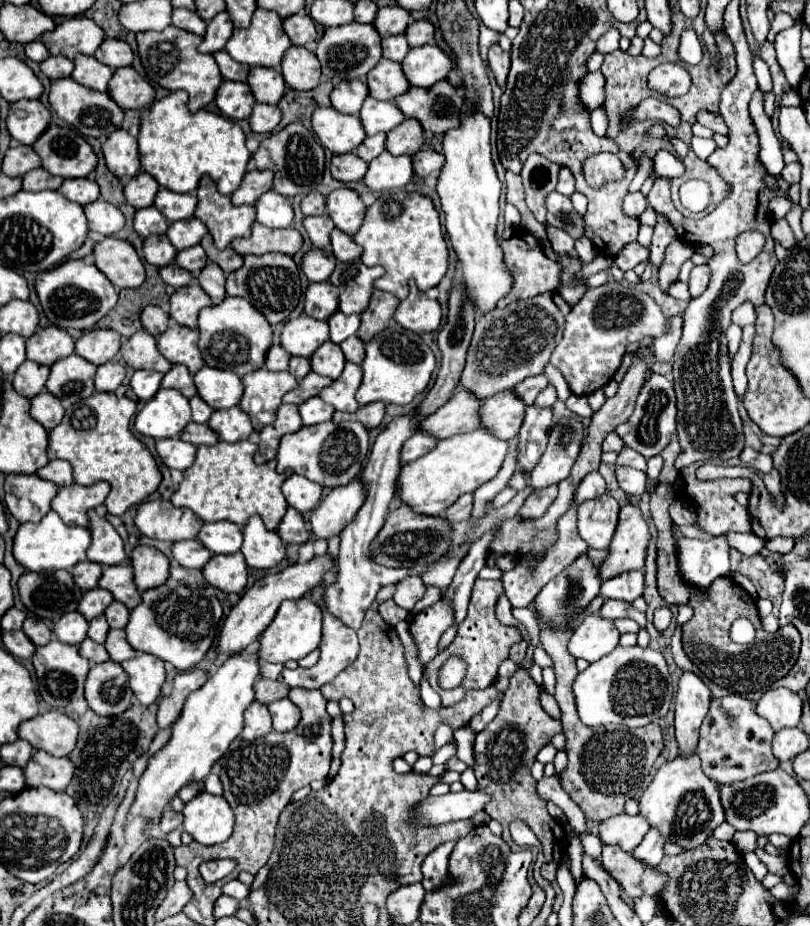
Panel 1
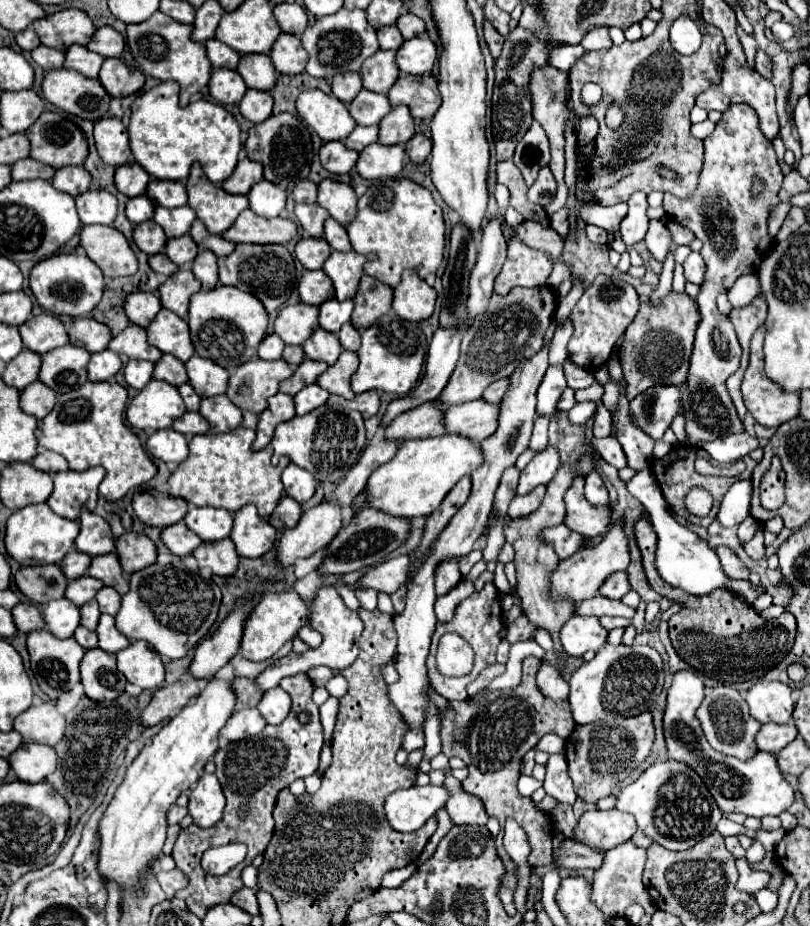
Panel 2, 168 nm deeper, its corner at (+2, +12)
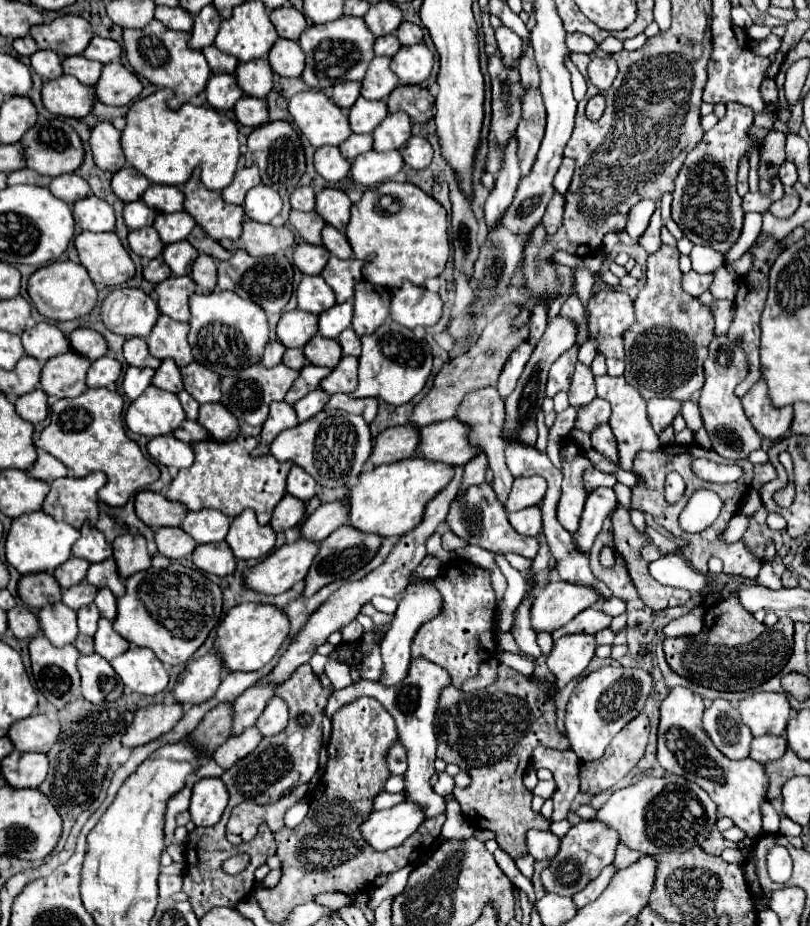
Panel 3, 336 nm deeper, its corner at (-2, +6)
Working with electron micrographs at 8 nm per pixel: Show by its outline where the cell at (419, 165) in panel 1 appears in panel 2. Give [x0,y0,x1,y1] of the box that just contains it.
[405,135,433,163]

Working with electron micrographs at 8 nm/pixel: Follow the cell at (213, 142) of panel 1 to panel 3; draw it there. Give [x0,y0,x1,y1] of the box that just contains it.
[121,89,241,191]

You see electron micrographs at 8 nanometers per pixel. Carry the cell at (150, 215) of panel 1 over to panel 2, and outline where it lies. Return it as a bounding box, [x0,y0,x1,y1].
[125,195,155,225]

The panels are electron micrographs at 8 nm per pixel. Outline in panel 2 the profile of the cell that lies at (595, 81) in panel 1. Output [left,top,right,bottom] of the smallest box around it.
[529,67,573,215]

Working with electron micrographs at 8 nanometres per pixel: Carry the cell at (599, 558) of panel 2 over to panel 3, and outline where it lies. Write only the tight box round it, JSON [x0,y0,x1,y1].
[531,581,601,633]

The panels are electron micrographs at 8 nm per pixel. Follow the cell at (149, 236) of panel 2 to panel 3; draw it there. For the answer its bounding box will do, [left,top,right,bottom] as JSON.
[129,227,163,259]

